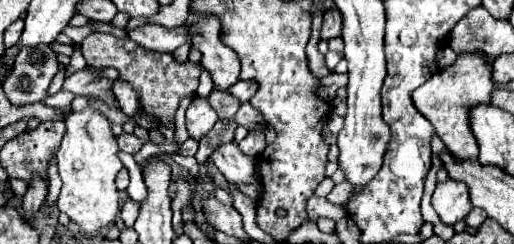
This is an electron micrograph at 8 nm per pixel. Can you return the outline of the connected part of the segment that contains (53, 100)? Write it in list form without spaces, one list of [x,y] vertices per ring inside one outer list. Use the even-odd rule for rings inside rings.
[[[59,90],[55,96],[47,96],[47,98],[43,100],[43,104],[49,106],[49,108],[65,108],[65,106],[71,104],[73,98],[75,98],[75,94],[67,92],[67,90]]]

